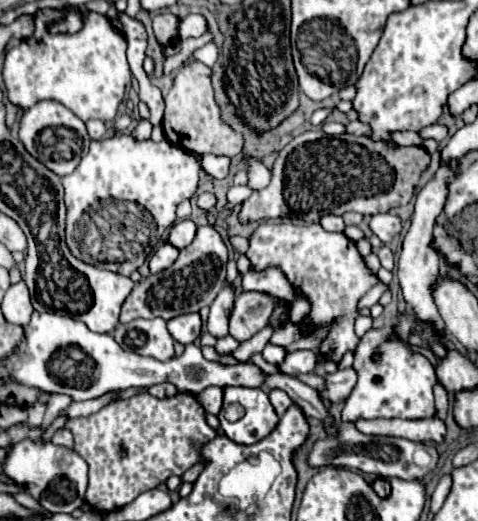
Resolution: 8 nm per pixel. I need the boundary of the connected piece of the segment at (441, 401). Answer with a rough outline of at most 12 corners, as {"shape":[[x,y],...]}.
{"shape":[[438,382],[433,389],[436,416],[445,420],[449,412],[447,391]]}

